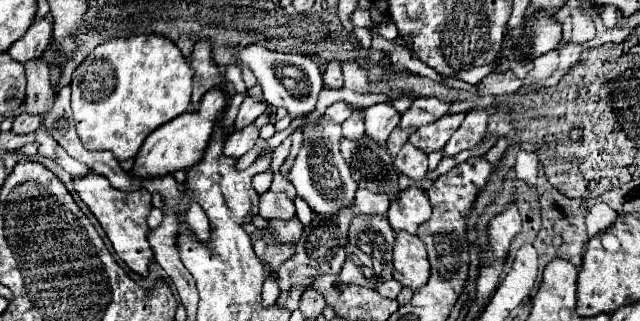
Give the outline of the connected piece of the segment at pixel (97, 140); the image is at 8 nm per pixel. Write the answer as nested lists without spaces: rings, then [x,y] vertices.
[[[134,35],[98,45],[72,75],[72,113],[86,149],[108,149],[118,161],[136,157],[150,131],[188,111],[192,69],[166,37]]]

